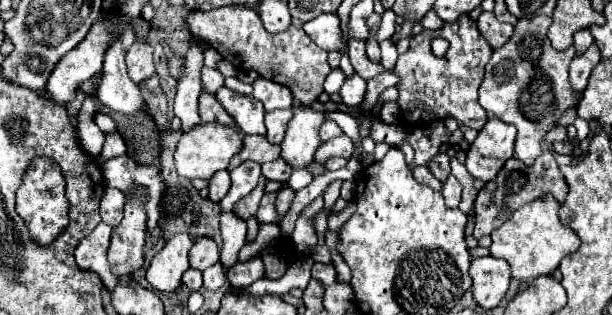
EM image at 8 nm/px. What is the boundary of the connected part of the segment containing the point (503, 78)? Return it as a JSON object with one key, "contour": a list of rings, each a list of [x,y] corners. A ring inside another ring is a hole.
{"contour":[[[532,16],[532,18],[520,18],[518,24],[514,26],[514,34],[510,36],[510,40],[500,46],[498,50],[492,52],[492,58],[486,64],[486,76],[484,82],[480,86],[480,106],[492,114],[498,120],[504,120],[506,124],[514,124],[518,134],[516,134],[516,142],[514,142],[514,158],[518,158],[520,162],[524,162],[526,166],[532,166],[534,160],[542,154],[542,138],[544,134],[554,128],[560,120],[560,116],[568,110],[578,106],[582,94],[576,92],[570,86],[568,80],[568,66],[576,54],[574,46],[570,46],[568,50],[554,50],[546,30],[552,24],[550,16]]]}

